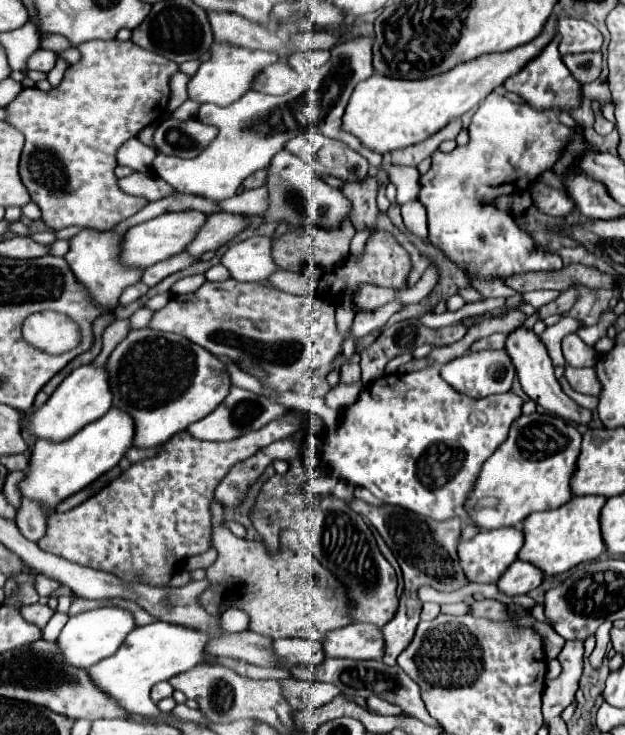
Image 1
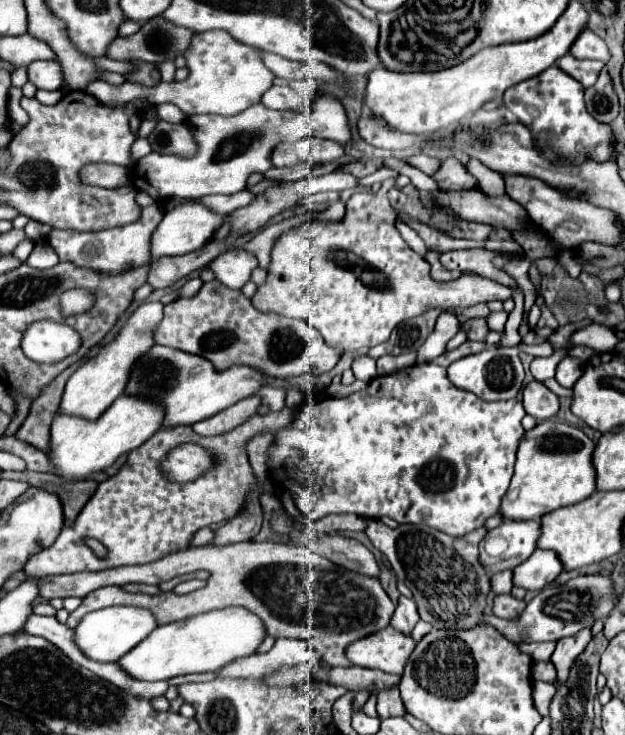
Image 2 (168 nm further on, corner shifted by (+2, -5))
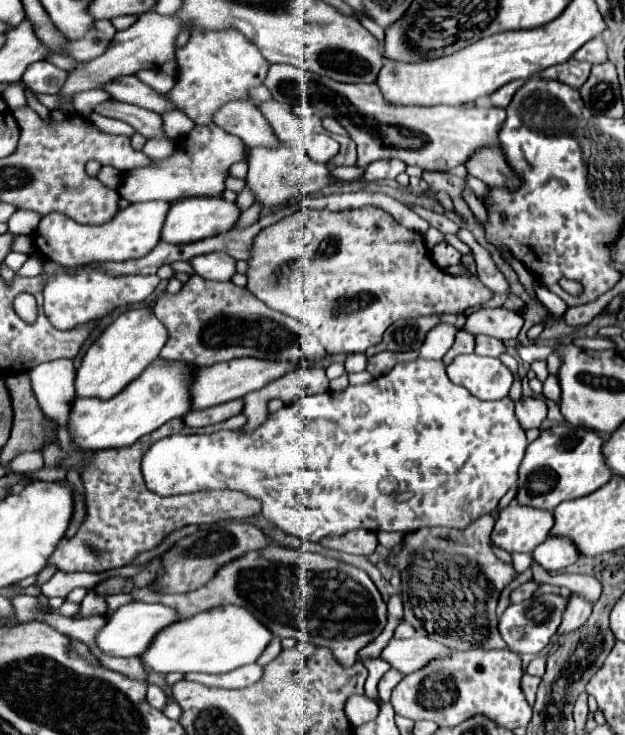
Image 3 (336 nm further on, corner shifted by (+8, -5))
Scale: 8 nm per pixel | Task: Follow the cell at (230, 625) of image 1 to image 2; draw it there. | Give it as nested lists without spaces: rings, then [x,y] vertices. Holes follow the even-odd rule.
[[[229,606],[181,622],[157,626],[139,646],[135,646],[135,650],[131,650],[131,654],[125,654],[119,660],[119,666],[133,678],[147,682],[195,672],[219,672],[233,660],[255,654],[265,636],[263,622],[255,614],[239,606]]]

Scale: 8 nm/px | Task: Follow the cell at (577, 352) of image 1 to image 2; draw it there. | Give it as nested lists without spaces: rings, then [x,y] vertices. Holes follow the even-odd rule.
[[[567,356],[567,358],[557,366],[555,380],[557,380],[563,388],[571,388],[571,386],[579,380],[581,374],[583,374],[583,370],[581,370],[581,360]]]

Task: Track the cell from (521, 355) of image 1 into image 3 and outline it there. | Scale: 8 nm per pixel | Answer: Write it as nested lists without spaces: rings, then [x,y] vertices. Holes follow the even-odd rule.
[[[521,396],[515,406],[515,414],[519,418],[519,424],[527,428],[539,428],[543,420],[547,418],[547,404],[539,396]]]

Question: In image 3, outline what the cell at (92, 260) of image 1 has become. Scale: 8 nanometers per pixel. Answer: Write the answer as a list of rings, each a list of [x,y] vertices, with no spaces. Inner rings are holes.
[[[167,202],[131,204],[125,210],[119,210],[119,214],[111,222],[101,226],[77,224],[63,214],[47,214],[41,218],[33,240],[43,256],[65,268],[91,264],[91,262],[125,262],[125,260],[141,258],[157,246],[167,210],[169,210]]]

